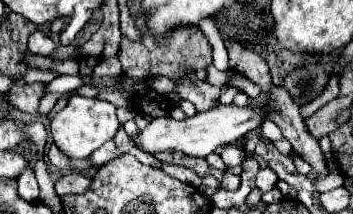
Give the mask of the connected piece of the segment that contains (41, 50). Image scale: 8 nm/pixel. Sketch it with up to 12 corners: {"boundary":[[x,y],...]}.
{"boundary":[[34,31],[28,49],[38,55],[52,55],[56,43],[44,31]]}

